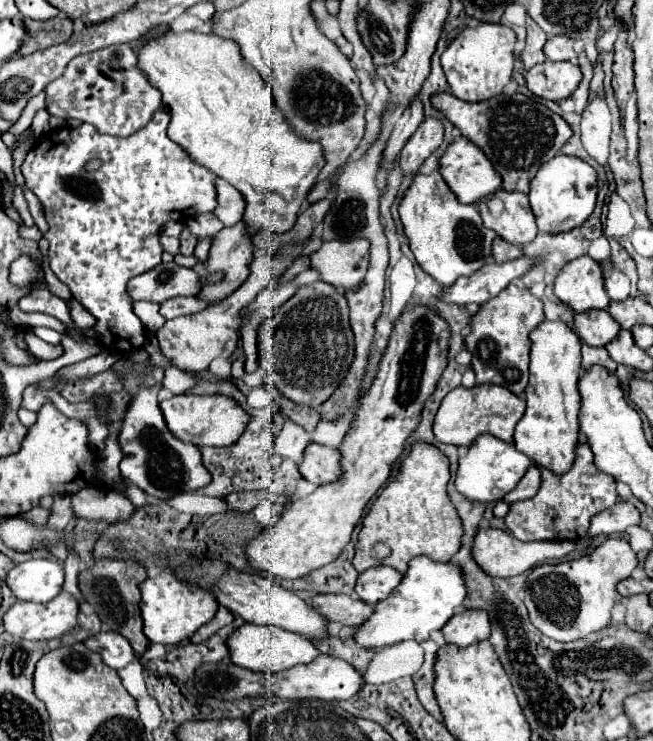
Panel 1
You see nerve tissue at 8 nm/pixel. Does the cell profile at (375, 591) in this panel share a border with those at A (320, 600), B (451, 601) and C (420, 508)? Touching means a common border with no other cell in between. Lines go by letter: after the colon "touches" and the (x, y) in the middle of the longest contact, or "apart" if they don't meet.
A: touches (366, 602)
B: touches (390, 593)
C: touches (384, 565)

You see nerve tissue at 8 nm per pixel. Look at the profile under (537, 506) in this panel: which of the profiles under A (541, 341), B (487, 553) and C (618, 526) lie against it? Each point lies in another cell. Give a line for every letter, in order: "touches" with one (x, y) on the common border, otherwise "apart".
A: touches (568, 470)
B: touches (541, 539)
C: touches (595, 515)

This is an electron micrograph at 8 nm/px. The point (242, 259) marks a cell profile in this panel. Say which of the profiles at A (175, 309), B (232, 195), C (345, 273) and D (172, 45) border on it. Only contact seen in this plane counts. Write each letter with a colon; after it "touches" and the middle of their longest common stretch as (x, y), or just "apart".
A: touches (205, 299)
B: touches (232, 225)
C: apart
D: touches (247, 227)

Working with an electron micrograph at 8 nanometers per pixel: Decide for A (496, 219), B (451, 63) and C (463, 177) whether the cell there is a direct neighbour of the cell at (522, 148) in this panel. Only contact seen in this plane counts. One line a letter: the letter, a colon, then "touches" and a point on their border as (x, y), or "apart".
A: touches (514, 191)
B: touches (471, 101)
C: touches (486, 157)

